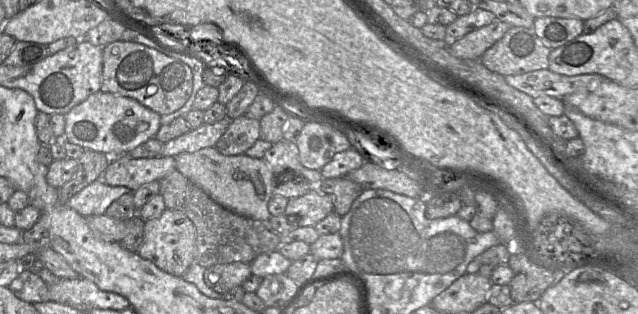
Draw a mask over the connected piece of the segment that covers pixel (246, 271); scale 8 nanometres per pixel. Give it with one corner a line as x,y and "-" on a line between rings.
233,262
206,268
204,281
212,290
223,295
231,289
241,286
251,275
249,264

